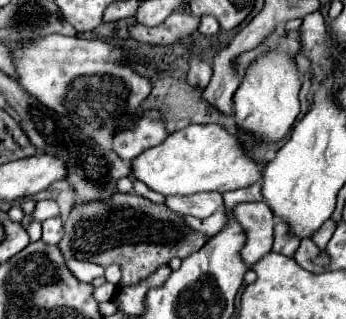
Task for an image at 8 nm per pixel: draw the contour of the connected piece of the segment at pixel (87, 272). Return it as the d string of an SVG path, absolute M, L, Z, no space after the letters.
M67 260L67 268L71 268L71 274L83 282L91 282L93 278L103 274L103 266L93 262L79 262L79 260Z

